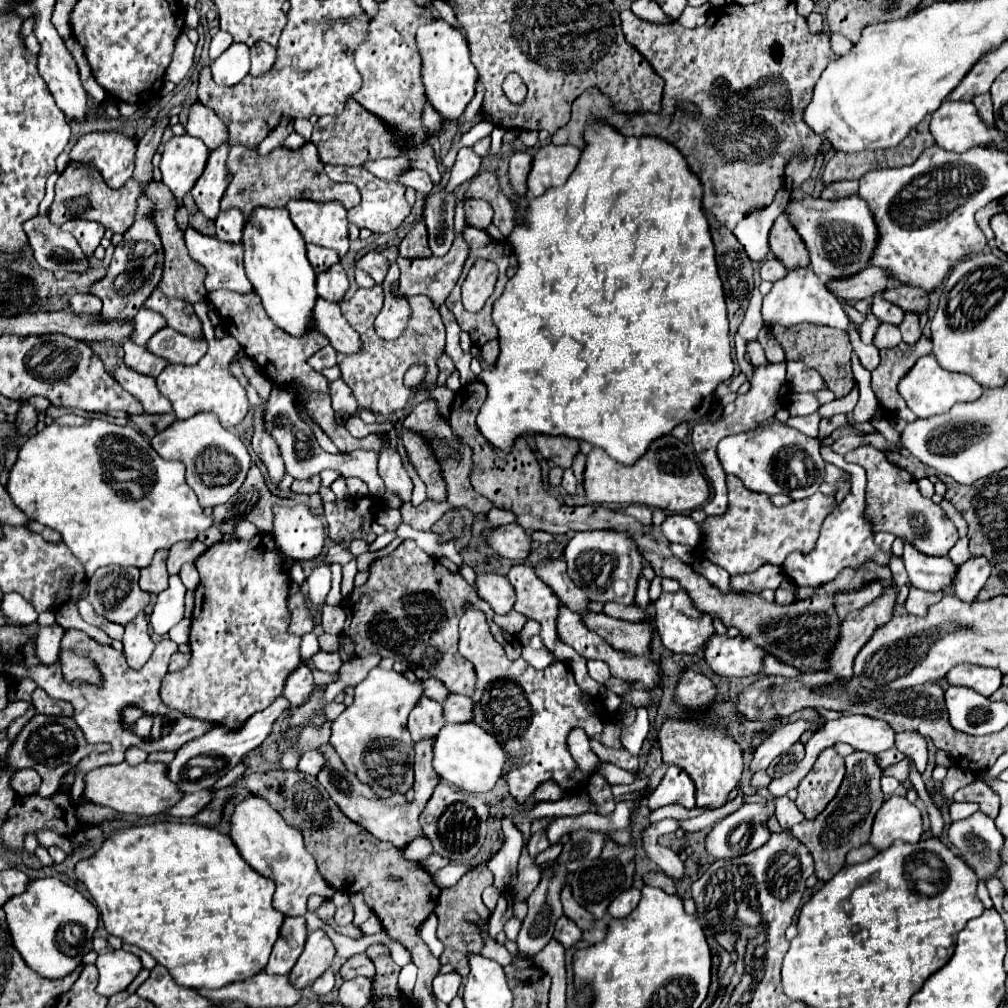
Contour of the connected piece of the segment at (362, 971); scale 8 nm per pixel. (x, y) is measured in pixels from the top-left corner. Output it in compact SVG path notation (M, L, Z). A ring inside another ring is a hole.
M358 953L358 955L352 955L350 959L346 959L346 963L340 967L340 975L344 981L358 977L358 975L366 975L372 979L374 977L374 965L364 953Z

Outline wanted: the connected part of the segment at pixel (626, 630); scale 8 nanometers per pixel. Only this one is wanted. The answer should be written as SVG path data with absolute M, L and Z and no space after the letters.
M586 611L580 617L590 631L598 633L604 641L608 641L618 651L632 649L632 655L642 655L642 653L648 653L650 649L648 647L650 635L652 635L650 625L628 623L628 621L612 619L604 613L592 613L592 611Z

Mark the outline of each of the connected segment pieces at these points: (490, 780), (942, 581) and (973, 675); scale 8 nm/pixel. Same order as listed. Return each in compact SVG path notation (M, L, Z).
M446 723L436 735L432 765L444 781L472 793L484 793L490 791L496 779L502 775L506 765L506 753L500 749L498 741L490 733L484 733L484 729L480 729L478 725Z
M906 539L904 541L904 555L902 561L908 571L908 579L912 587L924 591L938 591L952 585L952 577L956 575L956 565L948 557L930 557L916 547L912 547Z
M956 665L946 673L948 685L966 685L986 697L990 697L1002 685L1002 673L992 667L980 665Z

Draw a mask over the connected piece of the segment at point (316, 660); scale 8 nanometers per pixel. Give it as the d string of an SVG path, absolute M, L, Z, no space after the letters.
M318 651L312 659L310 659L310 663L308 663L308 667L310 669L320 669L320 671L338 671L340 669L340 665L342 665L342 659L340 659L340 653L336 651L336 653L328 653L328 651Z

